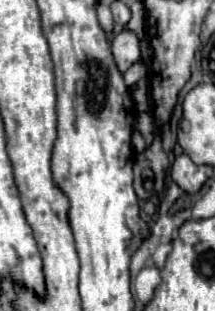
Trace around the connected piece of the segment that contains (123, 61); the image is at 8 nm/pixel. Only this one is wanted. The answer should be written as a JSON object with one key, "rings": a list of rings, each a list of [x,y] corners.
{"rings":[[[127,29],[121,31],[119,35],[115,35],[113,43],[111,43],[111,53],[113,59],[117,63],[117,69],[121,73],[125,73],[135,61],[141,59],[141,49],[139,49],[139,39],[135,37],[135,33],[129,33]]]}

